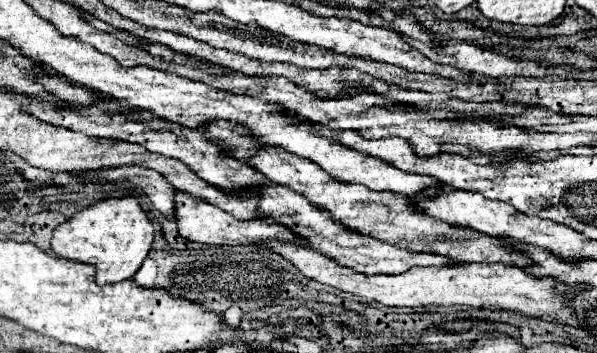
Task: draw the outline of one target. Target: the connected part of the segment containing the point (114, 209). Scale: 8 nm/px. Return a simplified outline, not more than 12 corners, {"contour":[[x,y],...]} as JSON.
{"contour":[[137,198],[97,202],[57,226],[51,250],[133,278],[151,220]]}

